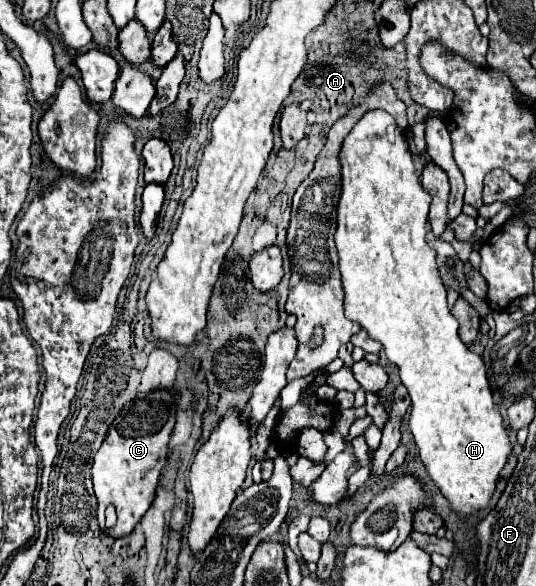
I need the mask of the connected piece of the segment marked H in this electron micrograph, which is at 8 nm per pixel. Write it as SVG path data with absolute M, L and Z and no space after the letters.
M372 109L360 117L338 153L342 193L338 201L336 249L340 255L342 285L346 291L346 319L360 323L368 335L384 345L386 357L398 365L400 379L412 399L410 431L430 479L450 501L452 511L468 517L488 505L496 479L512 451L500 413L494 409L492 391L480 355L472 353L458 337L458 321L446 305L446 289L436 269L434 249L426 243L428 207L432 195L422 187L412 163L404 131L386 111Z

